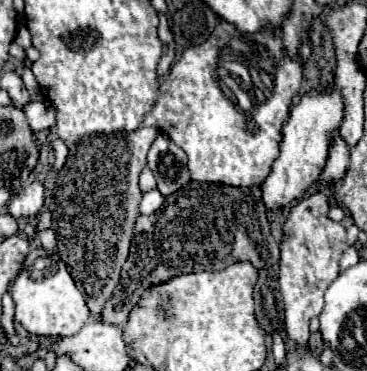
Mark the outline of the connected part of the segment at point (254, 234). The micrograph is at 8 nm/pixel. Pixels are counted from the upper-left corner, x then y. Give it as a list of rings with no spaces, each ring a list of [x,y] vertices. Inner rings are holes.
[[[190,182],[176,194],[170,194],[164,206],[150,214],[138,216],[130,256],[122,266],[122,278],[114,296],[106,302],[102,322],[124,326],[128,312],[138,302],[140,294],[158,282],[170,280],[176,274],[222,270],[224,266],[248,260],[258,268],[258,284],[254,288],[258,326],[270,336],[284,332],[284,302],[278,288],[278,274],[272,266],[280,258],[280,246],[270,234],[270,224],[260,198],[260,188],[246,190],[224,184]]]

